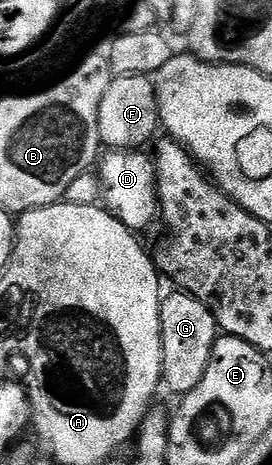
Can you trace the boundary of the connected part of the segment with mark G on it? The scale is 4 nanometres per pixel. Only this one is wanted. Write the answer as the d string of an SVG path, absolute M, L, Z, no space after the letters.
M171 290L159 302L161 322L161 381L164 389L186 394L201 382L217 339L217 325L213 314L200 300L182 290Z

